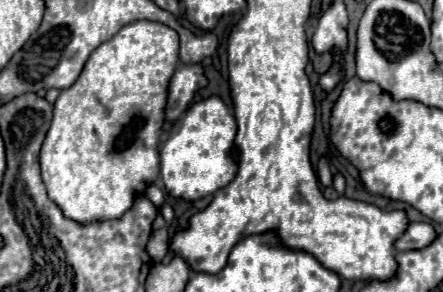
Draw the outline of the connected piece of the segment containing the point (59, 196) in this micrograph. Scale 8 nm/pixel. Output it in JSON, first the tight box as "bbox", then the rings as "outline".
{"bbox":[40,21,178,221],"outline":[[[136,21],[122,27],[112,39],[102,43],[86,61],[78,81],[60,91],[54,103],[54,119],[40,153],[42,179],[48,197],[74,221],[104,221],[122,217],[132,207],[134,195],[144,193],[144,185],[158,179],[158,141],[164,123],[166,89],[178,65],[178,33],[162,23]]]}

